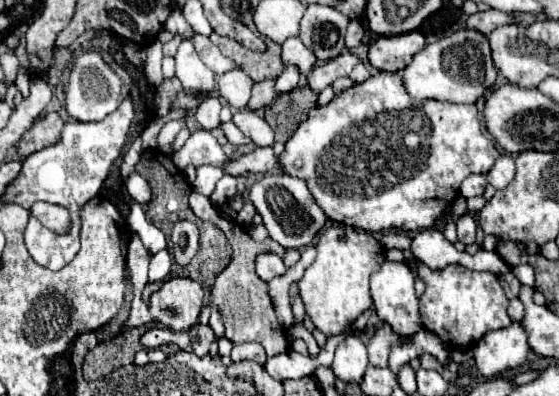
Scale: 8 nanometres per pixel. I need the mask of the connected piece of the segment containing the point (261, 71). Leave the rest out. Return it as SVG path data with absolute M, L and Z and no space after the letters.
M261 34L260 37L263 37L263 42L267 46L265 52L251 52L251 50L233 50L231 52L231 58L235 62L239 62L241 70L245 70L255 82L261 82L269 76L279 76L283 72L281 46Z

